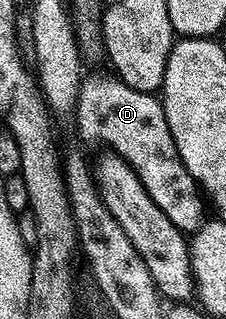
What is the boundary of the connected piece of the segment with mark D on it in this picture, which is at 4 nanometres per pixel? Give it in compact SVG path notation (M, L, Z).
M88 75L80 85L75 115L81 139L93 141L96 145L109 145L108 149L113 154L125 160L137 173L150 199L166 213L166 219L170 219L174 227L191 235L204 224L205 198L198 182L192 178L190 171L186 171L186 163L182 163L178 147L174 147L174 135L170 135L170 123L166 123L164 102L156 93L134 91L134 87L115 75Z

